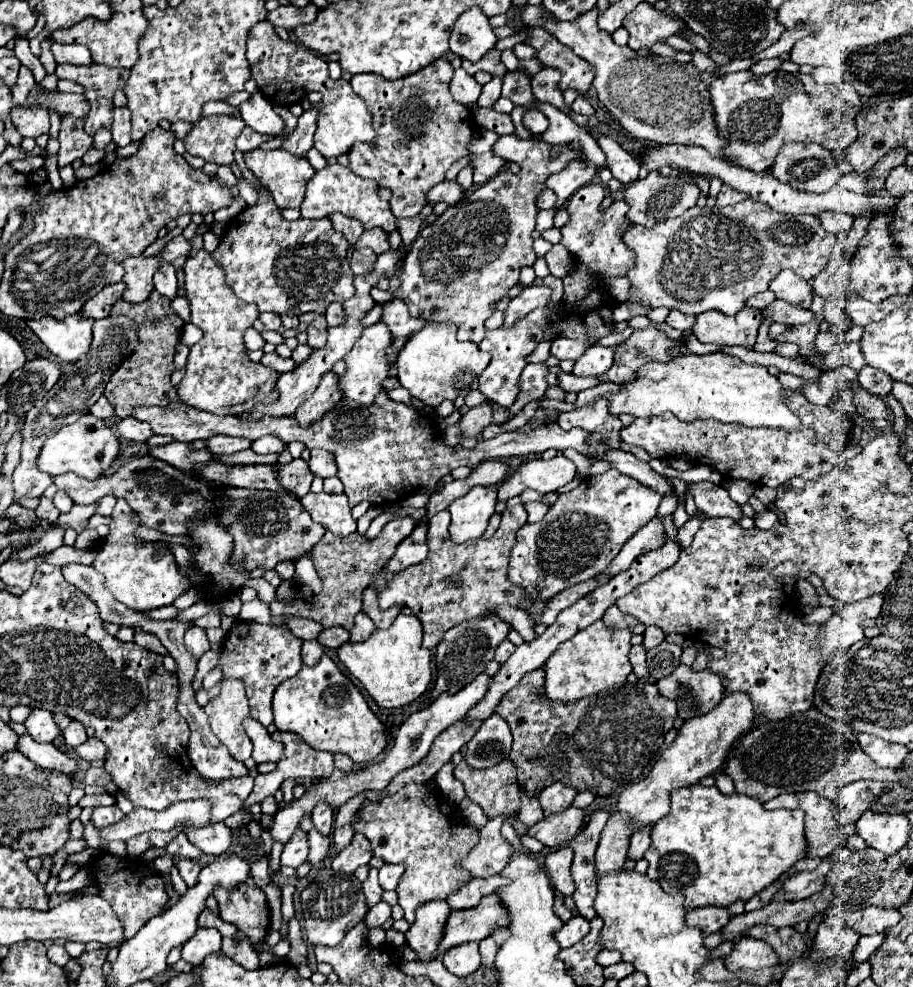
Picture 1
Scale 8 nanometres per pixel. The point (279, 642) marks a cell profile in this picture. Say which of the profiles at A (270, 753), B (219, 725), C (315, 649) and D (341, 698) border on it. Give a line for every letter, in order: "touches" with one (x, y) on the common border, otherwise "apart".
A: touches (258, 722)
B: touches (244, 689)
C: touches (300, 653)
D: touches (276, 688)

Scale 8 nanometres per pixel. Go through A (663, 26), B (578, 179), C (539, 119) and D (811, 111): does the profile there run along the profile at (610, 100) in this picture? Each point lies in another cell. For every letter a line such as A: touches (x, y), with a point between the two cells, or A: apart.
A: touches (631, 47)
B: apart
C: apart
D: touches (716, 126)

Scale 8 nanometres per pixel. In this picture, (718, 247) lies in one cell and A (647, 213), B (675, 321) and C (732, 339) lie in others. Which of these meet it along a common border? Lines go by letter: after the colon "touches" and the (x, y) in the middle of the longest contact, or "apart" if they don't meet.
A: touches (662, 221)
B: touches (682, 311)
C: touches (721, 311)

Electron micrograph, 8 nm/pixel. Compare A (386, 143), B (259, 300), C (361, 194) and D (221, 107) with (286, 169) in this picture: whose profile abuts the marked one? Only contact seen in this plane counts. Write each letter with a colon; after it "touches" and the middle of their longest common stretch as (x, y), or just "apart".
A: apart
B: touches (272, 197)
C: touches (305, 189)
D: apart

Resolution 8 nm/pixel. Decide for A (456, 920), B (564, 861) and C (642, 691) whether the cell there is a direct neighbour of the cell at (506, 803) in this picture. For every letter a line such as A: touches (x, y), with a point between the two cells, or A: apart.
A: apart
B: apart
C: touches (515, 772)

